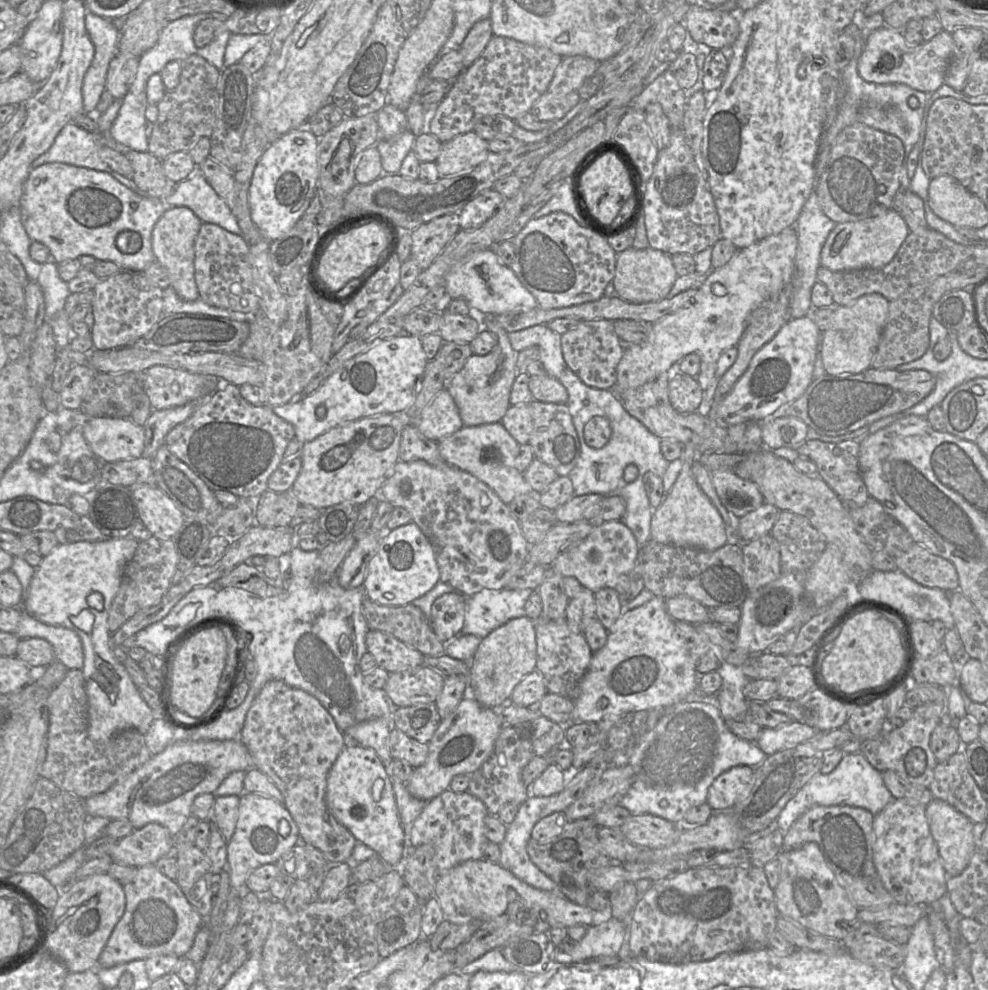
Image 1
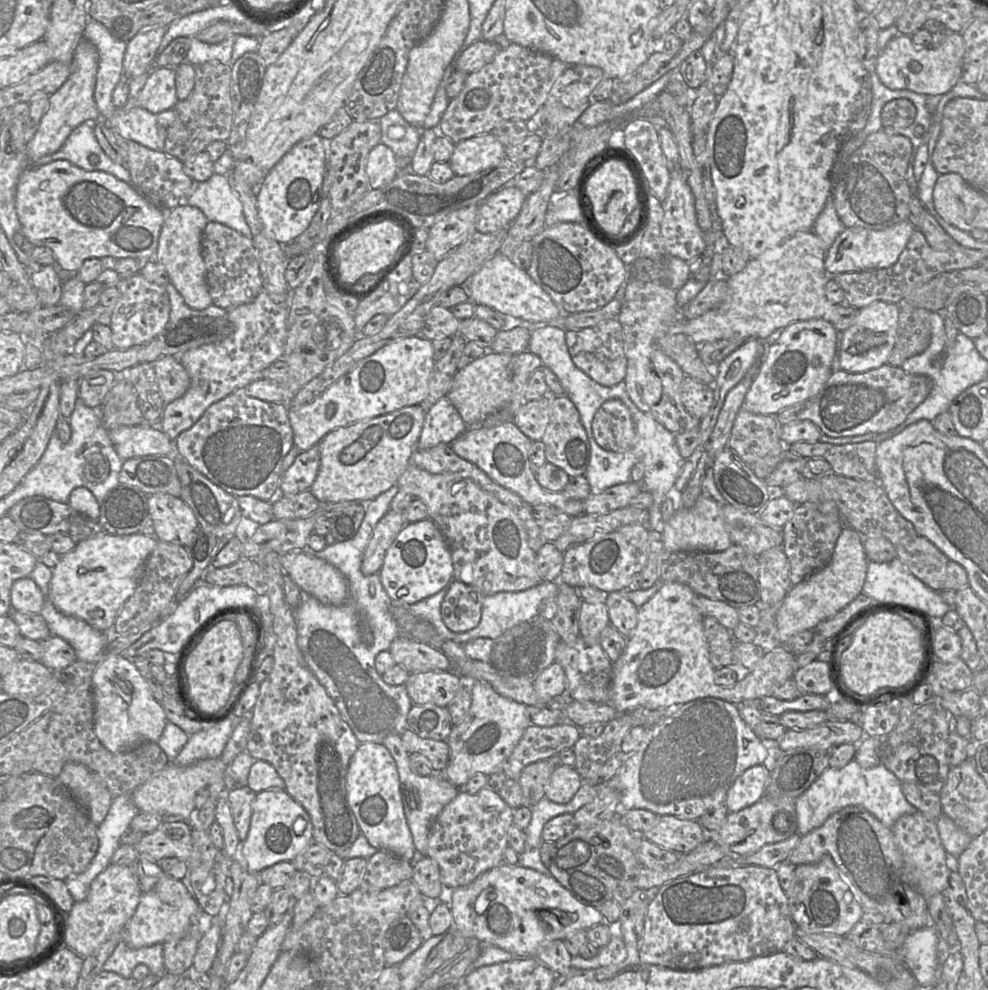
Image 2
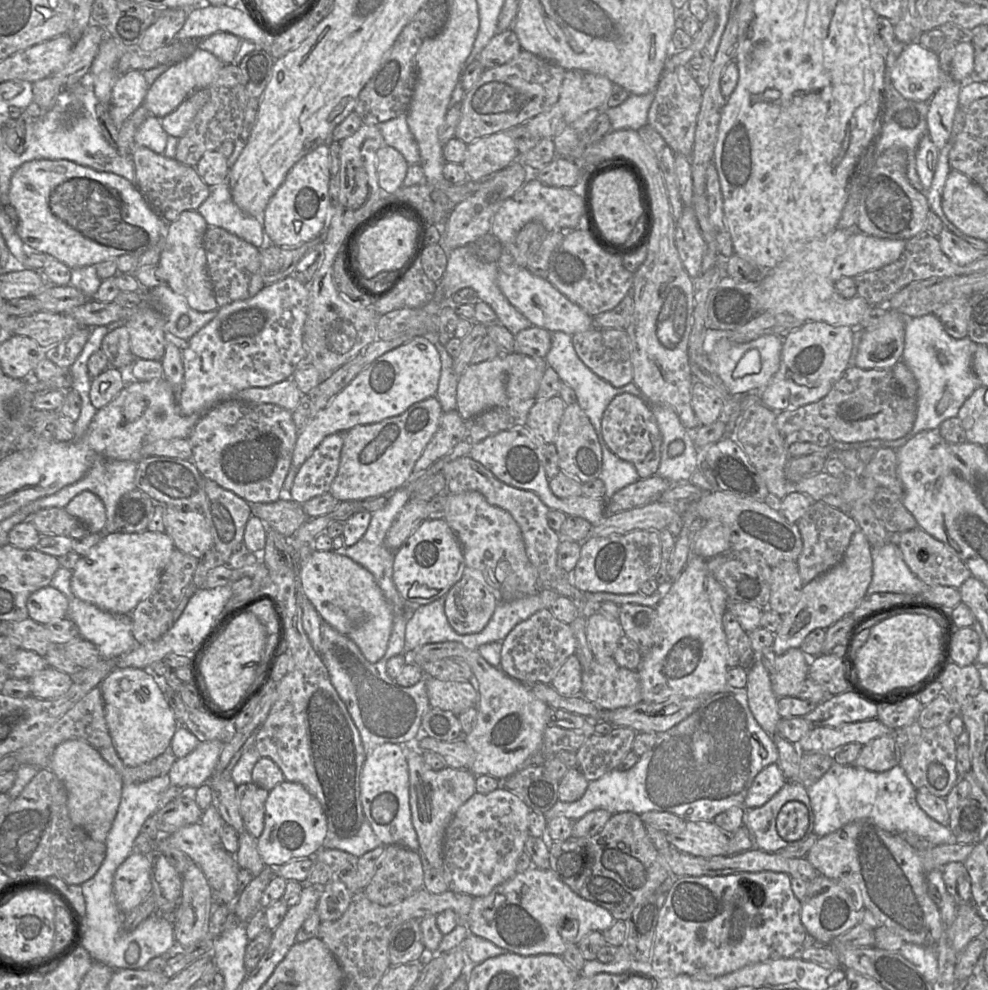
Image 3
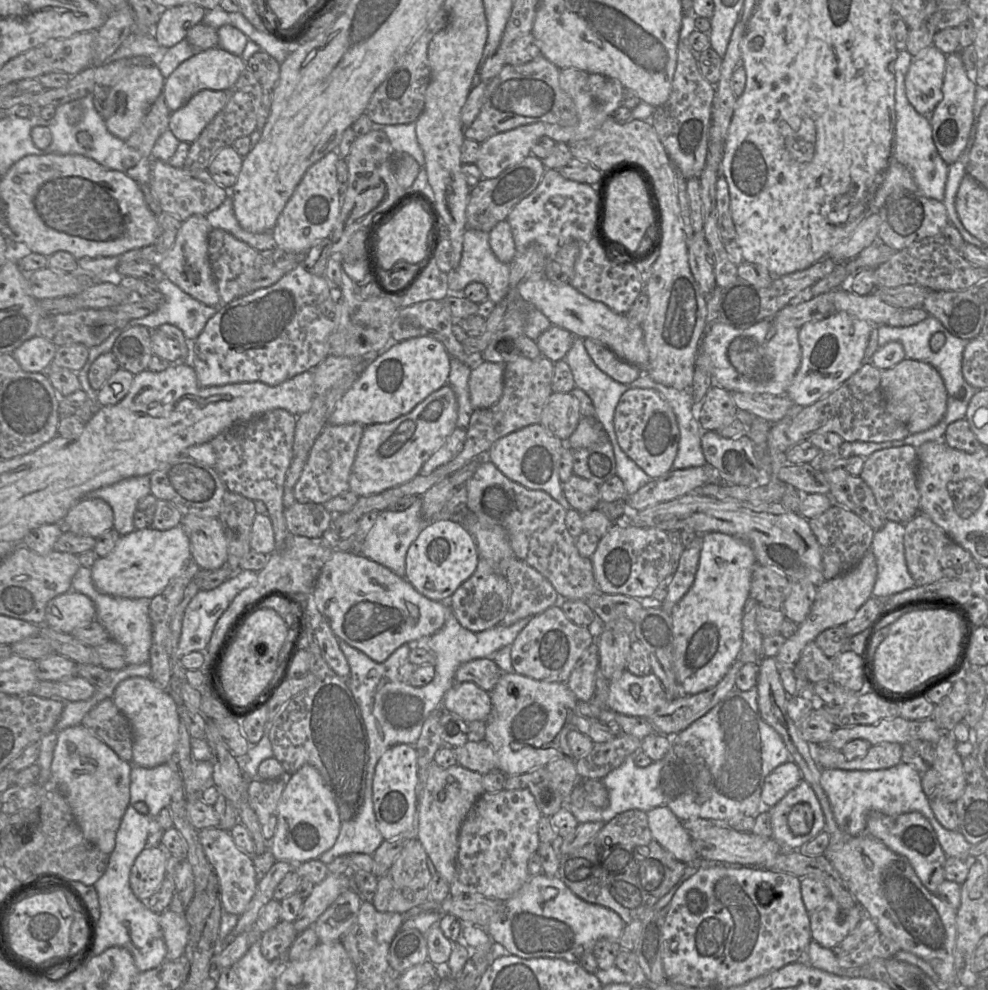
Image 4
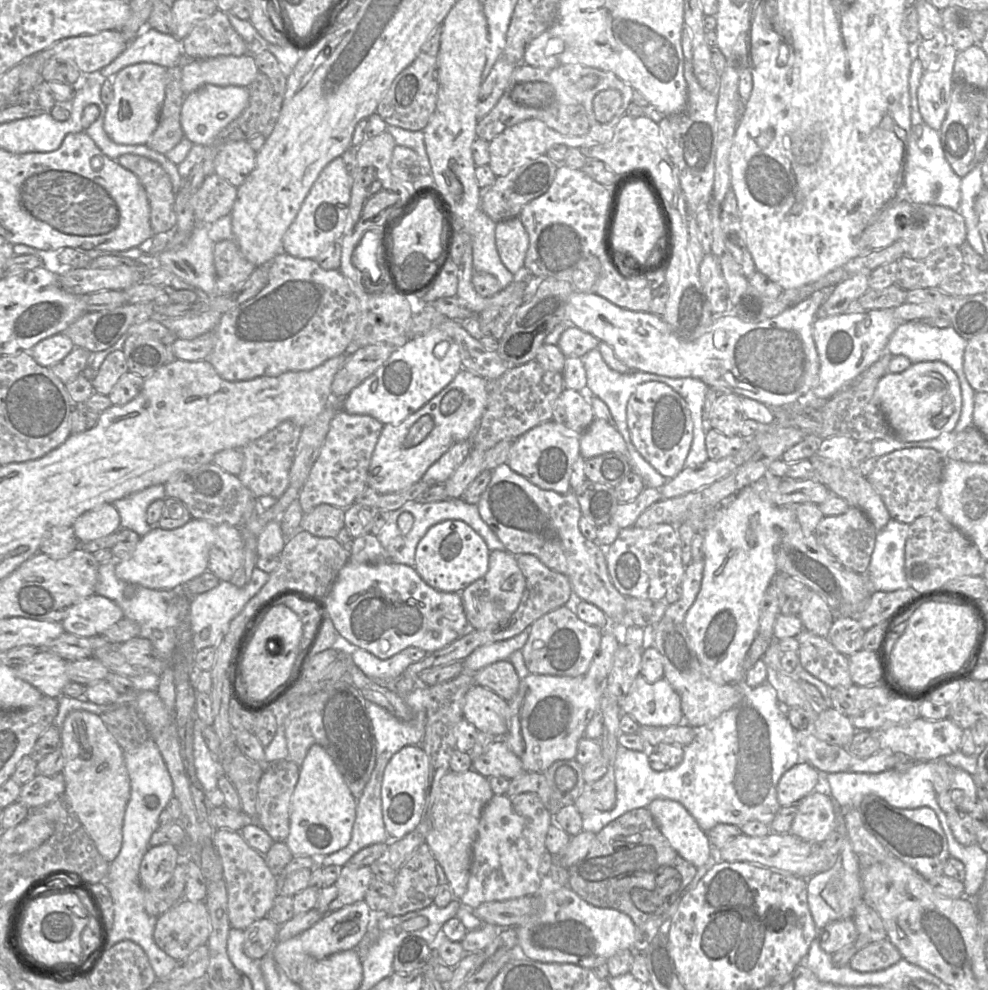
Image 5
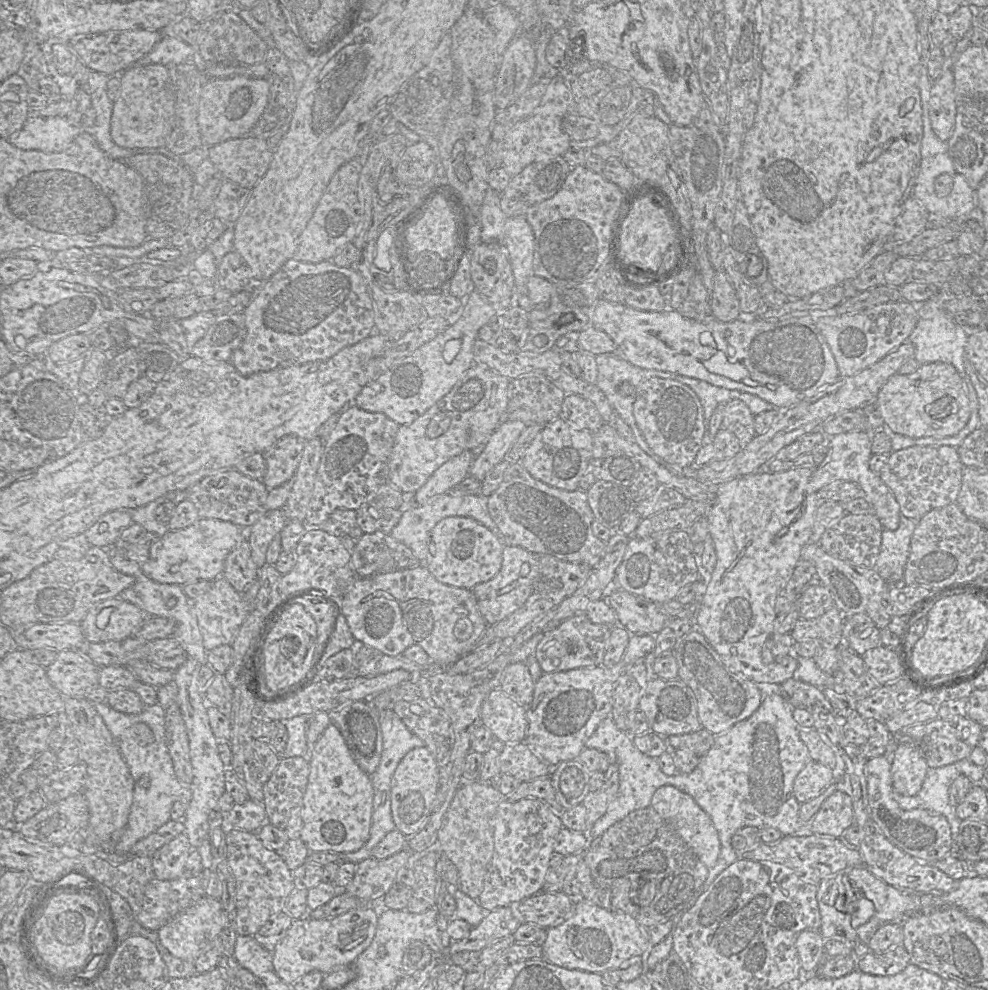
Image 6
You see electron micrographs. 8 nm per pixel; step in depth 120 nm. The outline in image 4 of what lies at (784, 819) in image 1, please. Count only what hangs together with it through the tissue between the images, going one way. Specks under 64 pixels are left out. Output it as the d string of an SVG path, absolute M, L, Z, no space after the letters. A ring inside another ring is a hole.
M900 762L896 766L879 770L822 769L820 783L833 811L835 821L845 836L865 833L868 815L880 812L889 816L919 812L930 822L947 857L970 861L971 844L959 831L948 830L935 818L930 800L921 786L921 773L912 765Z

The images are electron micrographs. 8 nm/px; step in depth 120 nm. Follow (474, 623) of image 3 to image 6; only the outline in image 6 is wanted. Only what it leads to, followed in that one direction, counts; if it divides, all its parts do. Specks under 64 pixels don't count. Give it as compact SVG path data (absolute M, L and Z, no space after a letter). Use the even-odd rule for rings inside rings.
M505 545L500 571L491 580L477 584L474 593L478 610L488 626L498 623L518 610L533 592L539 577L539 555L518 546Z

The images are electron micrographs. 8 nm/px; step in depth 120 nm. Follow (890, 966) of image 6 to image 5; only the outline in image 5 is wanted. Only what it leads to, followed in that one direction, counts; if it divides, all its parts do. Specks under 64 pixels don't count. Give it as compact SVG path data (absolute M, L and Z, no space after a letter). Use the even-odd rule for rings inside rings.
M889 940L869 942L857 950L848 966L859 972L874 972L886 969L902 958L901 953Z

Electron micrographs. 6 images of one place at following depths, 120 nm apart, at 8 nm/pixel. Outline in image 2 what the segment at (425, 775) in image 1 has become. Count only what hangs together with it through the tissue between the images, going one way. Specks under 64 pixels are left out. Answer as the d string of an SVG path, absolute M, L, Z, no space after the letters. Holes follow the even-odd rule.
M476 680L471 691L471 698L472 703L465 718L461 723L453 726L449 737L446 739L450 748L449 763L444 770L439 770L439 773L443 773L455 787L466 784L477 773L487 776L493 773L509 757L520 741L524 730L528 726L534 725L526 705L499 695L487 683Z

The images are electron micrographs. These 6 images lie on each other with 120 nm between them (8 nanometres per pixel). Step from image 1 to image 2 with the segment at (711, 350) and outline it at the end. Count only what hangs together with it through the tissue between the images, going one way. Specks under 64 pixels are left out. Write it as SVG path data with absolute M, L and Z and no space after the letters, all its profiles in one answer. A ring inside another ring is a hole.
M811 230L797 232L758 257L750 258L742 271L728 277L727 282L730 289L728 301L699 317L686 321L677 320L669 328L668 334L686 334L696 344L722 339L767 340L773 333L780 332L789 324L797 321L823 319L833 324L839 318L839 314L842 314L842 304L831 303L825 295L824 287L830 278L824 266L826 253L824 243Z

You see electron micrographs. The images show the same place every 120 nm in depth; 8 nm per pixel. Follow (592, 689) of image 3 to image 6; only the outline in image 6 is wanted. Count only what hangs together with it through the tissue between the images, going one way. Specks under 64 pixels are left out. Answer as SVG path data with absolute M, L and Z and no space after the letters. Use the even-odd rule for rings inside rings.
M679 678L649 680L645 693L640 699L639 709L646 715L651 730L663 737L688 734L703 728L698 717L695 695L692 689Z

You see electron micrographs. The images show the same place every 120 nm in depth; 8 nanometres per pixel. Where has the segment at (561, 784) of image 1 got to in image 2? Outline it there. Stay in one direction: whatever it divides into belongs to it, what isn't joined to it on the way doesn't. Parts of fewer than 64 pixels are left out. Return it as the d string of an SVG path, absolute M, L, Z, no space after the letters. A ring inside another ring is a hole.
M573 766L553 770L545 785L545 797L556 803L568 803L582 785L582 778Z

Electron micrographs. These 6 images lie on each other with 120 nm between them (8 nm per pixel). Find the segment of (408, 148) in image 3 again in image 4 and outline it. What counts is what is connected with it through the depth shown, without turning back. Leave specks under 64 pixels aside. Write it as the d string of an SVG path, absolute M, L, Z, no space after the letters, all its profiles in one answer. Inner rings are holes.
M415 123L405 124L374 124L374 129L383 130L394 152L405 152L424 167L425 160L416 137Z

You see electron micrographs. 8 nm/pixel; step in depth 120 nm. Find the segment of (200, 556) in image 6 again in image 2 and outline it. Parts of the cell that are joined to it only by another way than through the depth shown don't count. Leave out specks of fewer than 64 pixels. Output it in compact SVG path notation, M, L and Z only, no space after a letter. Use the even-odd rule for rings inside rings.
M106 532L76 543L73 550L61 555L59 563L54 568L50 568L52 578L47 599L50 599L65 615L85 620L93 628L110 633L122 606L133 595L143 573L145 562L157 543L156 537L148 537L141 533L112 535Z

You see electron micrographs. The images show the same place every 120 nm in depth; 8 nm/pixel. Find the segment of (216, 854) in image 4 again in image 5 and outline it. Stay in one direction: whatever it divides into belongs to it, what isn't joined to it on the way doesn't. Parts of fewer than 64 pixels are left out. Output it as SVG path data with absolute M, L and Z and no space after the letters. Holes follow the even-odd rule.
M216 830L213 834L213 842L222 862L231 927L245 930L256 920L265 918L272 908L274 899L278 895L278 877L266 865L264 854L252 849L238 831Z

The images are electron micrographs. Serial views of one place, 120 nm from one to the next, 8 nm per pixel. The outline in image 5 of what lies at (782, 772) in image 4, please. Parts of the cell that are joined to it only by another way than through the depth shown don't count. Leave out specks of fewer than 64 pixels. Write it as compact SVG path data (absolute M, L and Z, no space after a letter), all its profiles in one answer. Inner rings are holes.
M801 760L780 778L777 784L777 799L781 807L797 804L818 784L819 771L806 760Z

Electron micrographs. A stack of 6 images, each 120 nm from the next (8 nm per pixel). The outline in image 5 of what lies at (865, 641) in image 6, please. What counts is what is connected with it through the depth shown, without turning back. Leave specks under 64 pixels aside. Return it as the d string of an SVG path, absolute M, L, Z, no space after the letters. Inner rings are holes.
M836 617L827 639L842 654L851 654L862 650L865 631L856 617Z

